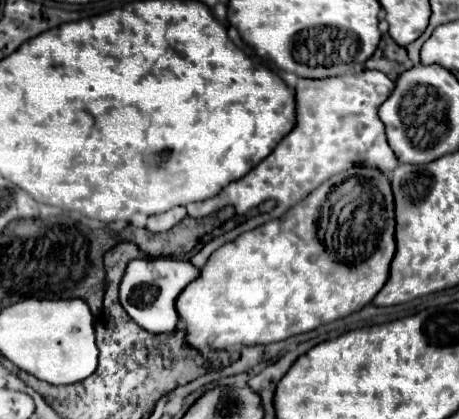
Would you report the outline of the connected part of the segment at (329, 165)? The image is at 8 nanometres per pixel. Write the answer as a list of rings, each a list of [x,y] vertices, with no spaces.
[[[377,70],[335,76],[333,80],[299,80],[295,86],[297,124],[293,126],[293,132],[289,132],[275,146],[275,150],[241,180],[227,184],[213,198],[189,204],[187,214],[207,216],[231,204],[235,206],[237,216],[243,216],[267,198],[275,198],[277,210],[283,214],[307,198],[325,180],[339,172],[351,170],[353,166],[379,168],[379,172],[391,174],[399,162],[387,144],[377,110],[389,98],[393,88],[395,84]]]

